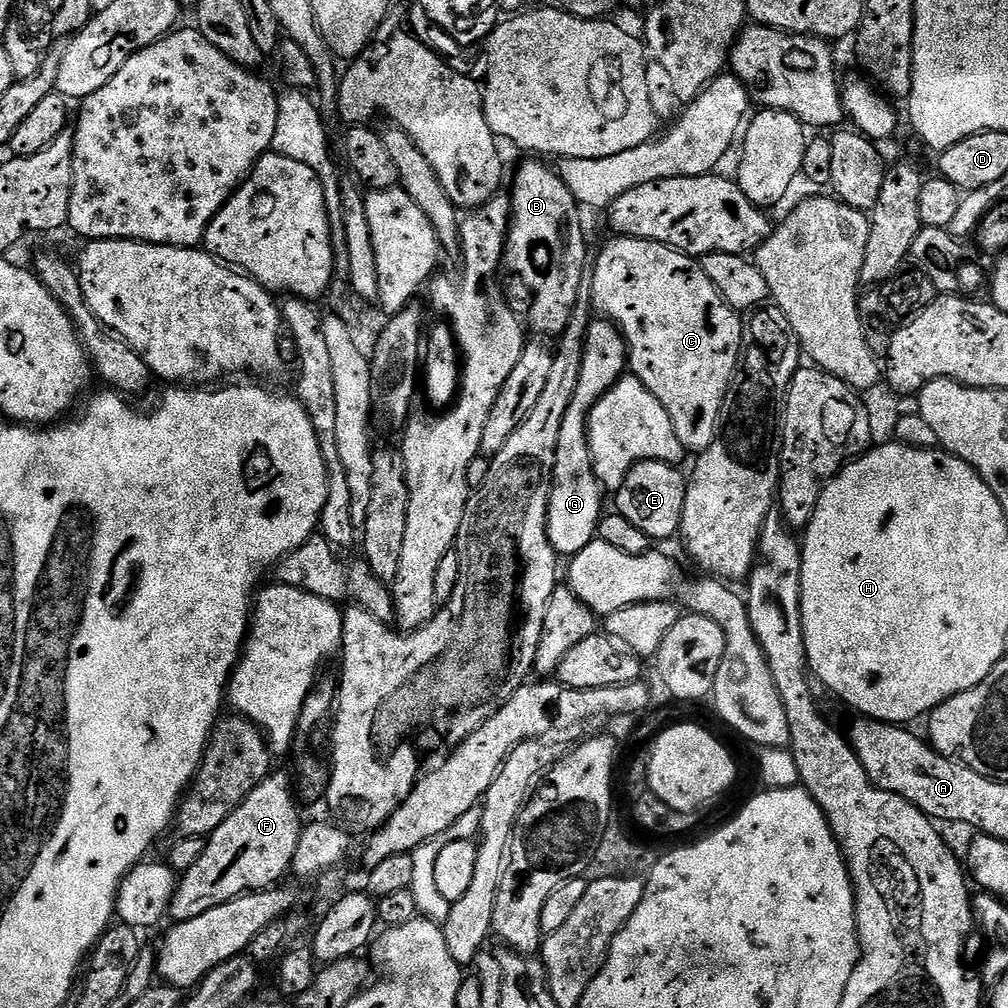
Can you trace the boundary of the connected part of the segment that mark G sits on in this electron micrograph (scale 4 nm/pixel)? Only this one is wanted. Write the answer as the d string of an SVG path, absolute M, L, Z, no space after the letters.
M593 319L586 330L582 370L578 374L578 388L570 410L562 422L562 434L558 434L556 465L552 475L552 489L548 499L548 537L557 557L571 558L592 540L597 539L600 518L605 511L605 489L592 469L592 452L588 449L588 416L592 408L613 388L628 368L628 344L624 335L611 320Z

